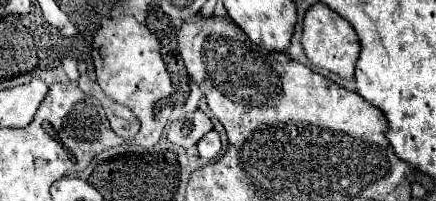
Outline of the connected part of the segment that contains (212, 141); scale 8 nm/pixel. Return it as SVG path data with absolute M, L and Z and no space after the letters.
M208 131L200 141L198 141L198 153L200 153L200 157L202 159L214 159L214 157L218 157L220 155L220 149L222 149L222 145L220 145L220 135L218 135L218 131Z

